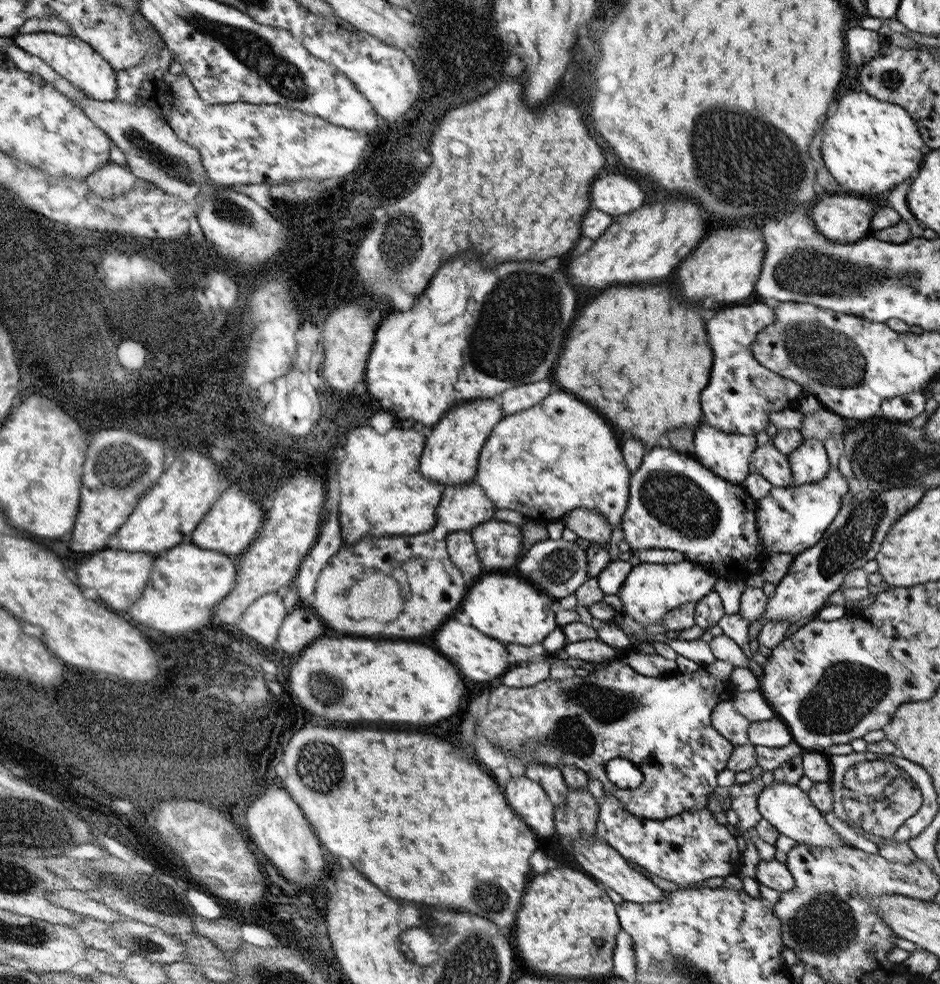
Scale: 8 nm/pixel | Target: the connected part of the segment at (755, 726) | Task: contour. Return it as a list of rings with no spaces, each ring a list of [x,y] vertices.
[[[775,716],[770,720],[749,723],[746,735],[753,746],[781,748],[793,742],[783,722]]]

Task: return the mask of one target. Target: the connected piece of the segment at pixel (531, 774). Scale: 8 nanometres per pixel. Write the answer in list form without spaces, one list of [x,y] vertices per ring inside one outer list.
[[[530,762],[524,766],[523,772],[525,777],[541,786],[553,807],[560,807],[564,803],[566,785],[559,769]]]

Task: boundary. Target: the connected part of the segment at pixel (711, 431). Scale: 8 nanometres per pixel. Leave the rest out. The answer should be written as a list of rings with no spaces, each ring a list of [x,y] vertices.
[[[699,421],[694,428],[693,452],[691,456],[706,468],[731,483],[741,484],[742,480],[750,473],[748,464],[752,450],[755,448],[755,437],[741,433],[726,433],[710,427],[705,421]]]

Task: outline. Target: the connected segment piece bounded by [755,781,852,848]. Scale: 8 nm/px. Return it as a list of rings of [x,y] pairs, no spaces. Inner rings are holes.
[[[772,781],[763,785],[757,794],[756,809],[763,820],[775,827],[779,835],[794,840],[799,845],[813,845],[818,847],[852,847],[845,844],[823,820],[822,813],[813,806],[806,792],[797,788],[797,785]]]

